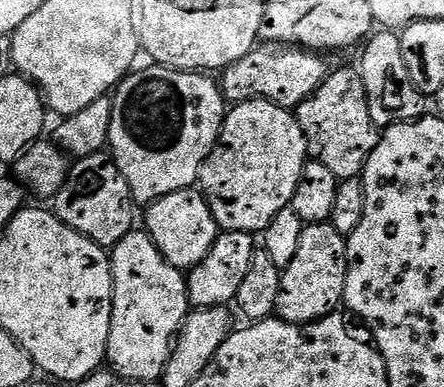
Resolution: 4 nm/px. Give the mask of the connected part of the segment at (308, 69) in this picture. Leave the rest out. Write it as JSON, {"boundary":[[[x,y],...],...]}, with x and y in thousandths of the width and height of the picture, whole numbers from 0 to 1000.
{"boundary":[[[583,119],[552,140],[514,176],[500,178],[498,225],[505,261],[523,271],[554,258],[604,258],[649,284],[671,282],[687,253],[696,253],[727,220],[741,168],[716,134],[694,134],[653,119]]]}

